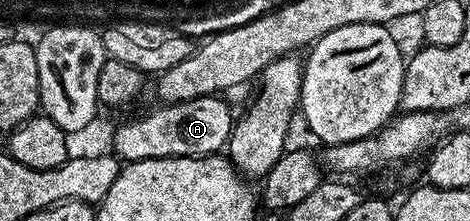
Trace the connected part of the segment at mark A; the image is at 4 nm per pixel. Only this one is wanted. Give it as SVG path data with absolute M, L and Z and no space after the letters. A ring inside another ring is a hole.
M221 96L158 105L158 110L129 118L113 134L112 153L126 163L152 158L200 158L226 149L235 114Z

